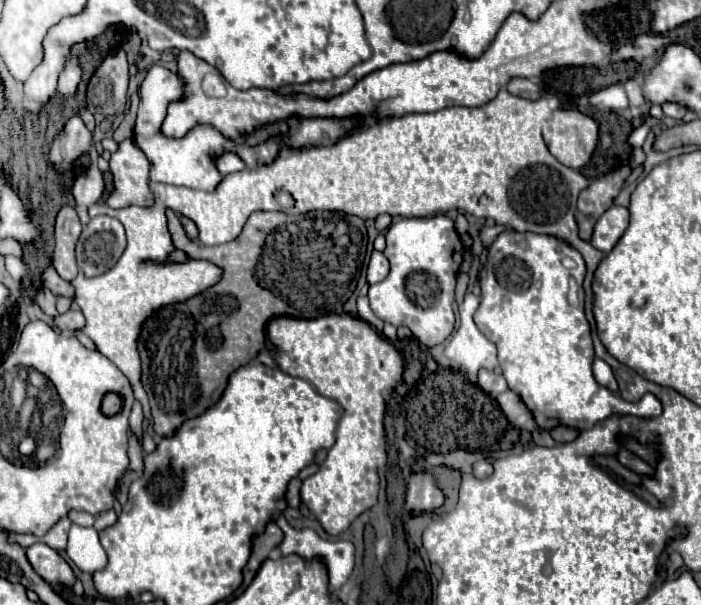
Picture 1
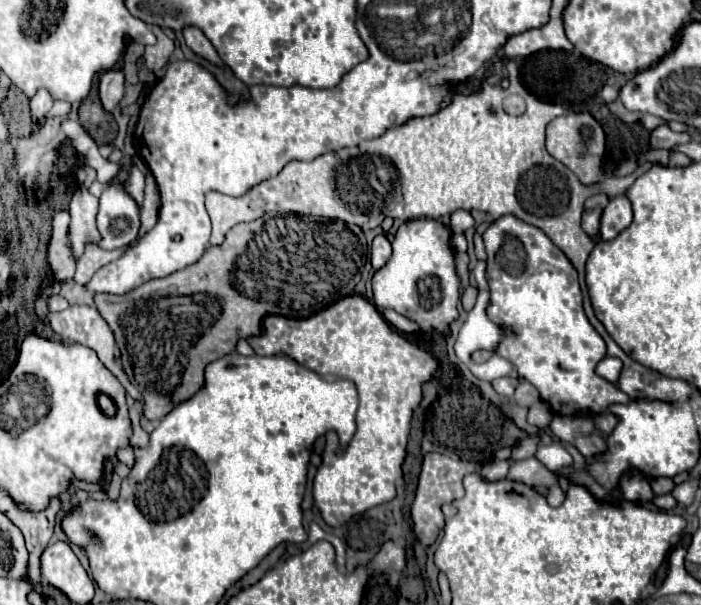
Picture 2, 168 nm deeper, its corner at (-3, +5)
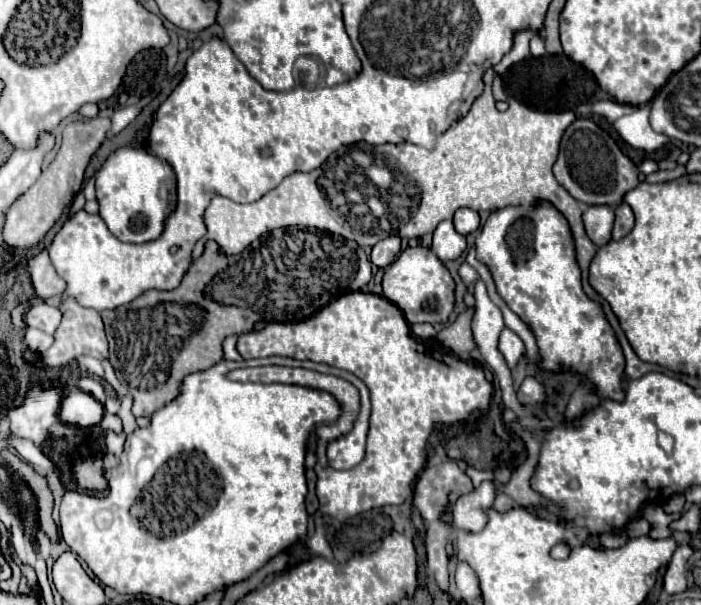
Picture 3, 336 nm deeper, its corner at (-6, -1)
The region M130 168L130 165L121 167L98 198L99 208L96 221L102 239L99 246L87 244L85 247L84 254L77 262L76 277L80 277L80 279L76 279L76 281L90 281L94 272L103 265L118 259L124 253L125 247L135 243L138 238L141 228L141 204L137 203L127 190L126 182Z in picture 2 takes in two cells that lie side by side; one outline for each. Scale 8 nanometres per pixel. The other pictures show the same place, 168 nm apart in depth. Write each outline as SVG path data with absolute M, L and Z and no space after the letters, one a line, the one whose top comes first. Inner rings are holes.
M130 165L121 167L98 198L99 208L96 221L102 237L99 247L105 251L118 250L135 243L140 232L141 204L132 198L126 186L130 168Z
M87 244L84 254L77 262L76 277L80 277L80 279L76 279L76 281L90 281L94 272L98 271L103 265L118 259L124 253L124 250L125 248L118 248L118 250L105 251L100 249L99 246Z

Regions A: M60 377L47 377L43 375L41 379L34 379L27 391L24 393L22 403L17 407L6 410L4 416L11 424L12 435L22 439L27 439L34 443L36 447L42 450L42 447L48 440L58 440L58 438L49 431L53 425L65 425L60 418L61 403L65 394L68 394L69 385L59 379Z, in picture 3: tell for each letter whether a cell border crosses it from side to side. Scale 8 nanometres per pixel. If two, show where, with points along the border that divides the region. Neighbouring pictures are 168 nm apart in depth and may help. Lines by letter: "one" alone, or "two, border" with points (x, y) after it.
A: one

